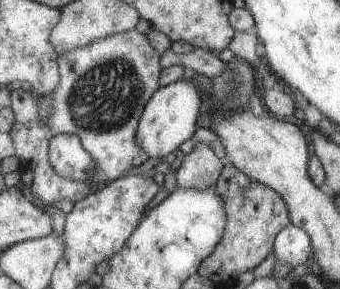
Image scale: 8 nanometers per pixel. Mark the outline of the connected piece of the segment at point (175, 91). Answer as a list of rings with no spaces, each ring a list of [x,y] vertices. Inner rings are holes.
[[[183,77],[181,80],[162,86],[152,96],[141,117],[137,142],[148,153],[148,157],[170,160],[173,157],[172,153],[196,133],[199,127],[200,109],[202,109],[202,92],[192,80]]]

